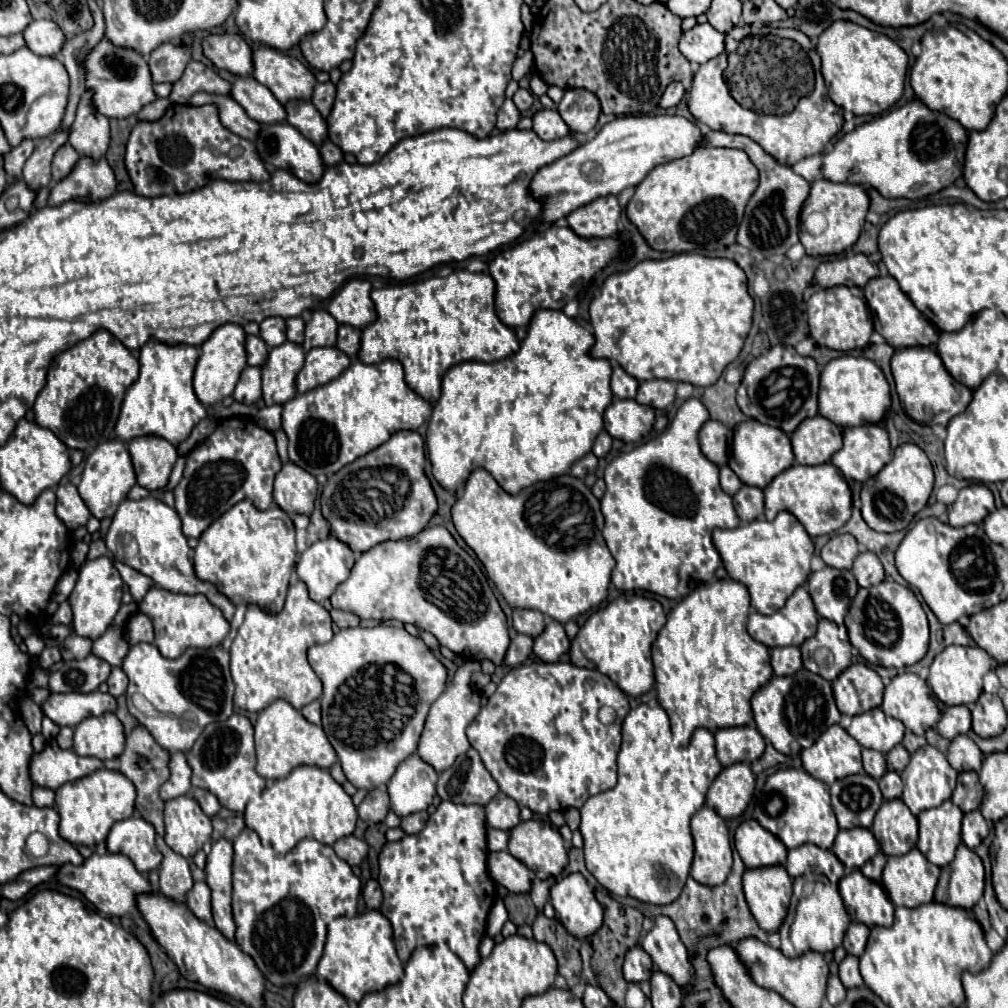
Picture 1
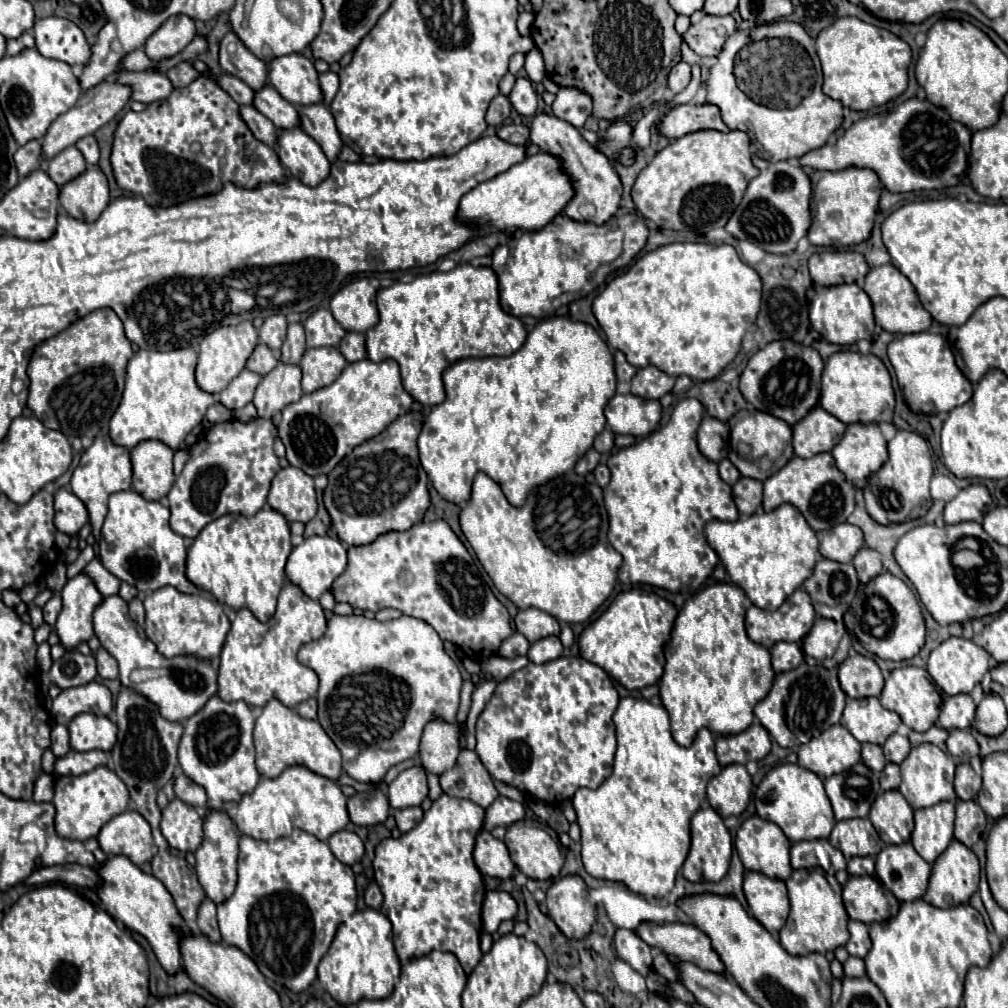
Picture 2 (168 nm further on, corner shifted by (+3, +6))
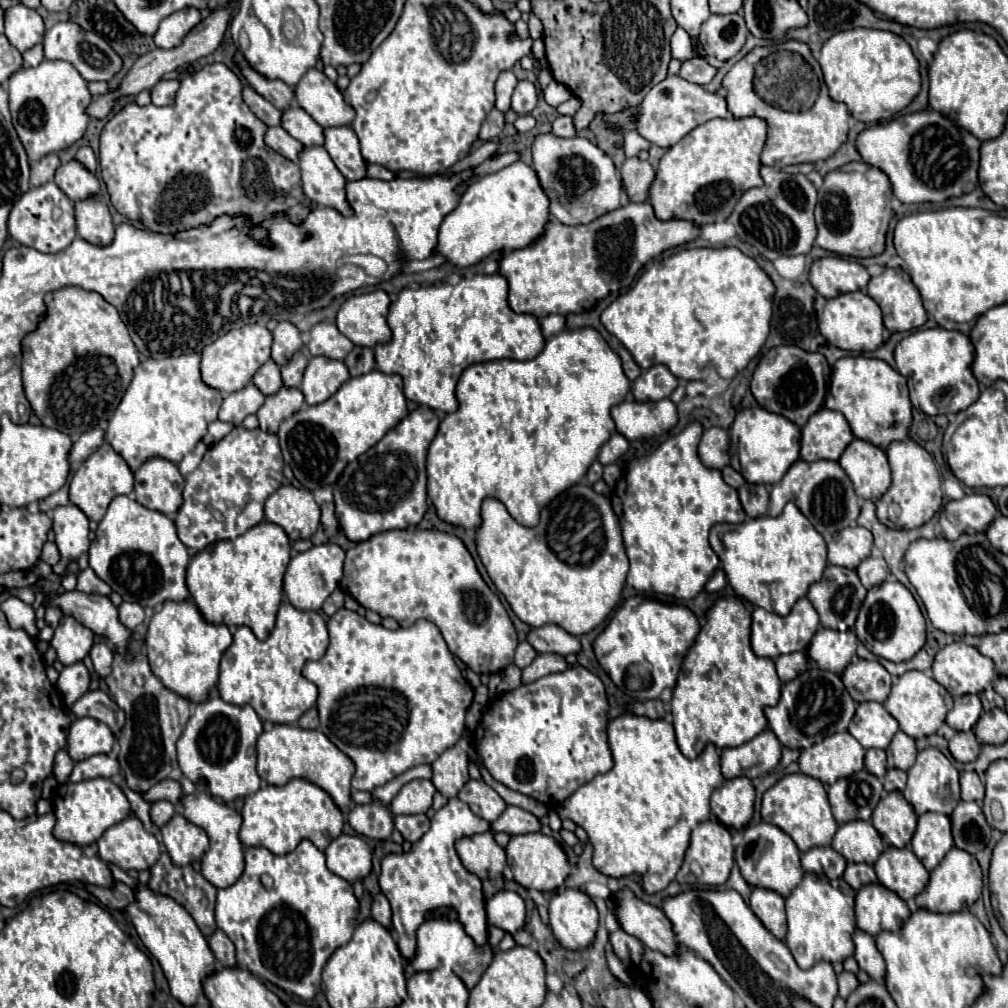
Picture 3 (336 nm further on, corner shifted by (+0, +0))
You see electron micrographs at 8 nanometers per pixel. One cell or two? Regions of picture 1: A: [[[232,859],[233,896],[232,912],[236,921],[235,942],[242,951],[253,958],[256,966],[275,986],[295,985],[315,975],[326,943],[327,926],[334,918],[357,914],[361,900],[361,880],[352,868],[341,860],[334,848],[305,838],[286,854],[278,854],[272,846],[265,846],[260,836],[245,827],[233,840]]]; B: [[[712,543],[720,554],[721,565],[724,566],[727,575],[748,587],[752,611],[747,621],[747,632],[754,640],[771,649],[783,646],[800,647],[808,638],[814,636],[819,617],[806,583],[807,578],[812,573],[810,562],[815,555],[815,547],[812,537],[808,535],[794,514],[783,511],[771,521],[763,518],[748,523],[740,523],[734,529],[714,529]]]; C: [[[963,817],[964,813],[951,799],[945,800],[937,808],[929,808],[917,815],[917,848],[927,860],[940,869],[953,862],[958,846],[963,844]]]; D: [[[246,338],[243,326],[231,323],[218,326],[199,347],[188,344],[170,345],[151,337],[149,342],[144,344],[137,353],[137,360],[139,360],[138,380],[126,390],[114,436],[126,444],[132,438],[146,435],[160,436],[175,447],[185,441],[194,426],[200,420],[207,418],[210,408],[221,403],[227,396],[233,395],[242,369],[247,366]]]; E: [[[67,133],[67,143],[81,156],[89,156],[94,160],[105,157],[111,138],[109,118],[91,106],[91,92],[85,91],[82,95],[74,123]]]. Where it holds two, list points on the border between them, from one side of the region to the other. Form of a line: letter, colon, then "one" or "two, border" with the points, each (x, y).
A: one
B: two, border (805, 585), (800, 585), (785, 600), (785, 604), (771, 614), (752, 610)
C: one
D: two, border (199, 347), (192, 375), (192, 388), (197, 399), (209, 408)
E: one

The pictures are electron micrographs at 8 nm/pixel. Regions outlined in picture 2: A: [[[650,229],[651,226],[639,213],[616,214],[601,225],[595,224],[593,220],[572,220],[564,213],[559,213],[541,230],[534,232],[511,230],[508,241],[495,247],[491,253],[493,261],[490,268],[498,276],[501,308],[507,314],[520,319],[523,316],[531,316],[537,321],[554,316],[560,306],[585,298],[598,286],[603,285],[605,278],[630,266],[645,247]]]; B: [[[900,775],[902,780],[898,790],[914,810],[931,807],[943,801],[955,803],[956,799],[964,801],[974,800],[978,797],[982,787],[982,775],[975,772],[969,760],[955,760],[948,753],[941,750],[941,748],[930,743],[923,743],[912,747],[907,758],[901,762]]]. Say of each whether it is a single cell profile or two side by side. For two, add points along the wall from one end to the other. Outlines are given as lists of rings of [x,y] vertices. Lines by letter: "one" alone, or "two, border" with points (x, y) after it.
A: one
B: two, border (957, 760), (953, 777), (953, 788), (956, 798)

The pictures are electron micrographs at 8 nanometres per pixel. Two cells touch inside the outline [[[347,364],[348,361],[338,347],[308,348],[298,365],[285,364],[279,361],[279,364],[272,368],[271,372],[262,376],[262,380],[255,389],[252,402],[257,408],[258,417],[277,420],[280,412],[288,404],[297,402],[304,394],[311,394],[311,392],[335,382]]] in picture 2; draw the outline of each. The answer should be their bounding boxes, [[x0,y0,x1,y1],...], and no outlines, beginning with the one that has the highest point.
[[298,347,348,394],[252,361,303,420]]

